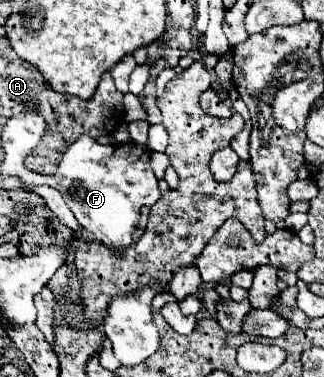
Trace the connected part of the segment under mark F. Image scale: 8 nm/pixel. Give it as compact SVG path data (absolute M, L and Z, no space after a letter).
M161 124L149 128L149 140L145 146L137 146L131 142L103 146L91 136L81 136L63 154L63 160L53 176L25 172L23 176L19 176L19 180L31 186L47 184L59 190L79 224L97 242L105 244L111 250L125 250L133 244L131 234L139 224L141 206L153 206L161 198L157 178L149 166L151 152L147 150L147 146L161 146L161 152L164 153L167 142L167 130Z

